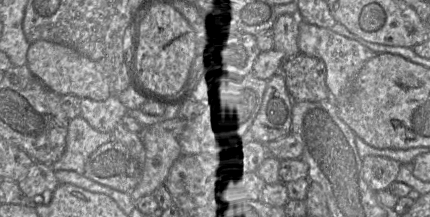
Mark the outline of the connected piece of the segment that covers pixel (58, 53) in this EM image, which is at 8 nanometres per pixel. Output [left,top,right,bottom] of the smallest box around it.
[27,40,113,101]

